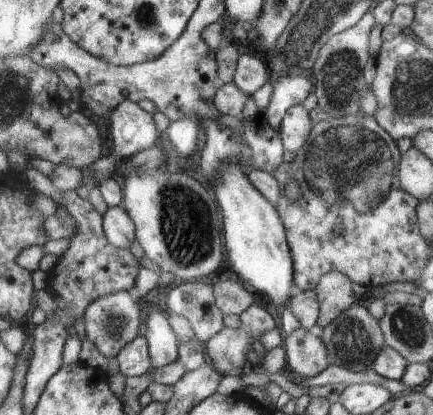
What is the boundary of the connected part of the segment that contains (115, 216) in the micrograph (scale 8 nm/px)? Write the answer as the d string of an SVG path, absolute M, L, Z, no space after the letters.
M122 205L108 207L102 214L102 229L106 239L117 248L127 248L135 240L134 224Z

